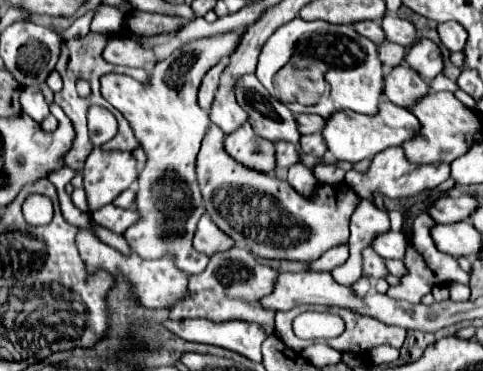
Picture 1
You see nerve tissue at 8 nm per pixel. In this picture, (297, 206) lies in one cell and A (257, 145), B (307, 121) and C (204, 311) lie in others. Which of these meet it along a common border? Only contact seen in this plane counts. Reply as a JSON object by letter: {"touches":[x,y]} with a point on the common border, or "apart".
{"A":{"touches":[241,162]},"B":"apart","C":{"touches":[248,250]}}

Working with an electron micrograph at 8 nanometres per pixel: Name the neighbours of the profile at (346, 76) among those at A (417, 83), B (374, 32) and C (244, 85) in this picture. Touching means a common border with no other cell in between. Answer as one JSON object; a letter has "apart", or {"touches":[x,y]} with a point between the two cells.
{"A":{"touches":[382,85]},"B":{"touches":[364,36]},"C":{"touches":[262,84]}}

